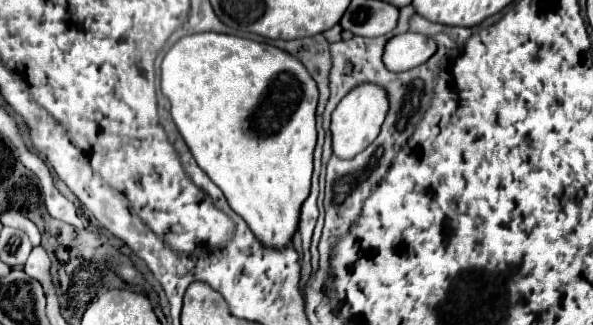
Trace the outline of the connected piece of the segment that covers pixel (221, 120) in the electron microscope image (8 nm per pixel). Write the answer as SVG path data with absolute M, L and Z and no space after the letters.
M204 32L204 34L192 34L180 38L164 56L162 60L162 94L170 100L172 104L172 120L182 134L184 142L188 144L194 160L198 166L210 176L210 180L224 192L230 208L244 218L248 228L256 234L256 238L262 242L266 248L286 248L286 244L292 242L298 226L300 226L300 208L304 200L310 194L310 178L312 178L312 152L316 146L316 104L318 104L318 88L316 82L310 78L306 68L288 52L282 52L276 46L240 38L240 36L228 36L228 34L218 34L218 32Z

